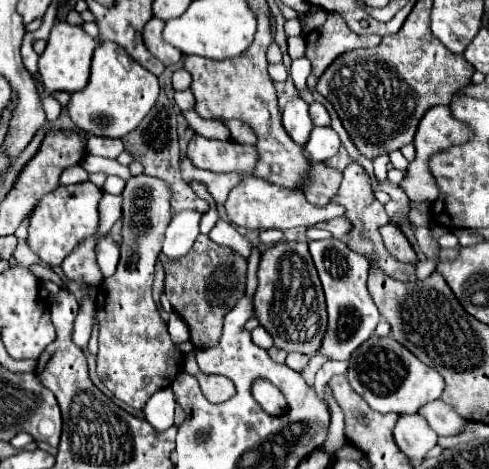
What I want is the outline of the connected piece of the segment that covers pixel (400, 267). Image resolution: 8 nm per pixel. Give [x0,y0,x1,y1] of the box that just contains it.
[334,165,416,281]

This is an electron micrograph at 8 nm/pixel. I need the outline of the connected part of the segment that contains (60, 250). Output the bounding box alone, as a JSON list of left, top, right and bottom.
[28,181,102,267]

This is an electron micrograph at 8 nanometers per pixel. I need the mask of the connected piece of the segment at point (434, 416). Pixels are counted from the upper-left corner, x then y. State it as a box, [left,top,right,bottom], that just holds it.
[418,399,470,437]

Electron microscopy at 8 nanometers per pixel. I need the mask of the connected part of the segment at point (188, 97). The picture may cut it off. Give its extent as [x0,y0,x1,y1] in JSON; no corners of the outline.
[174,89,195,111]

